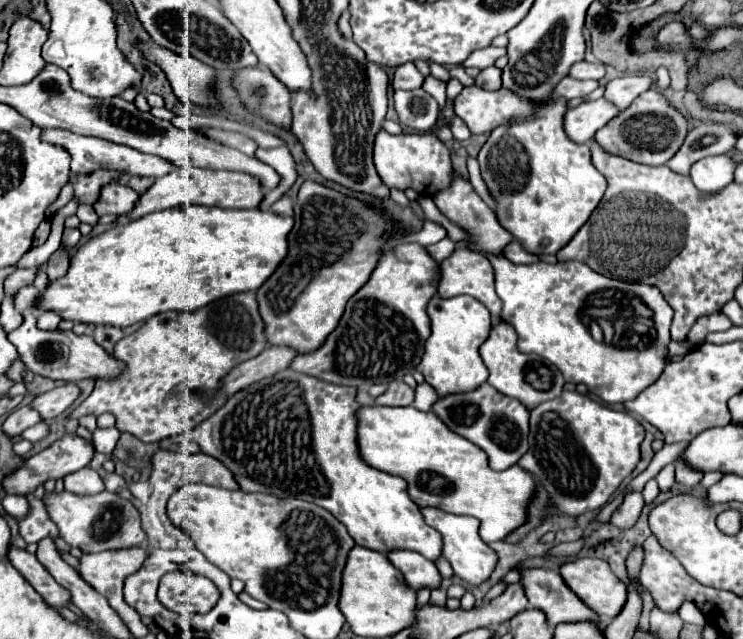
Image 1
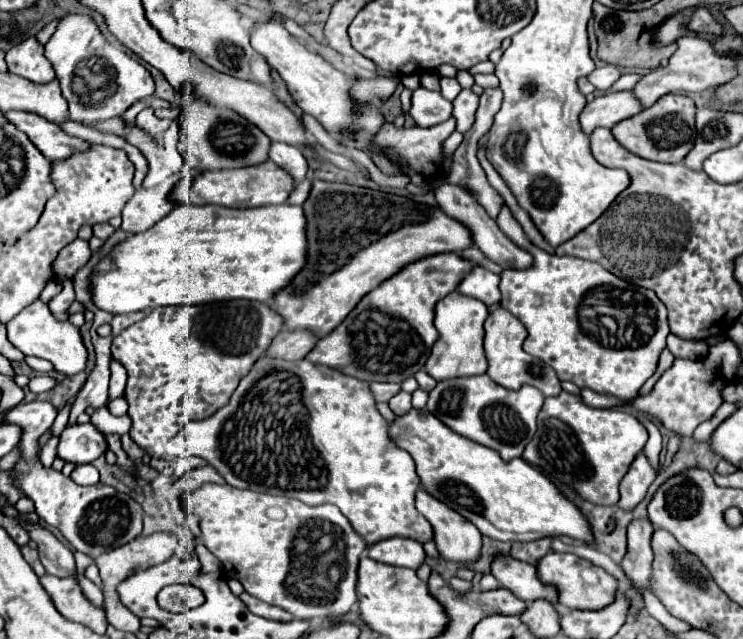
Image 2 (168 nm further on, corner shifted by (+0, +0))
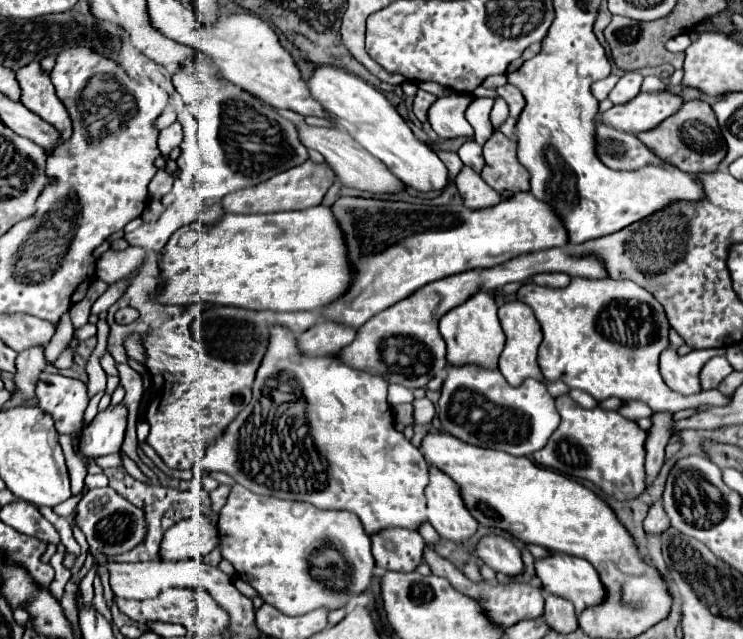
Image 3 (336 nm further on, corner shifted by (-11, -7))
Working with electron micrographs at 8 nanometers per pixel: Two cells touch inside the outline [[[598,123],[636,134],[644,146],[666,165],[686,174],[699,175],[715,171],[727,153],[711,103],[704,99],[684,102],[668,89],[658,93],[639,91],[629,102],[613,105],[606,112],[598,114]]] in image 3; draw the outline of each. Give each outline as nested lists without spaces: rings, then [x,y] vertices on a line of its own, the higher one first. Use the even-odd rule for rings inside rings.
[[[668,89],[658,93],[639,91],[629,102],[613,105],[606,112],[598,114],[598,123],[630,134],[639,134],[670,118],[683,102],[679,95]]]
[[[704,99],[683,102],[670,118],[666,118],[651,130],[639,132],[636,136],[666,165],[678,168],[686,174],[699,175],[715,171],[727,153],[712,105]]]

